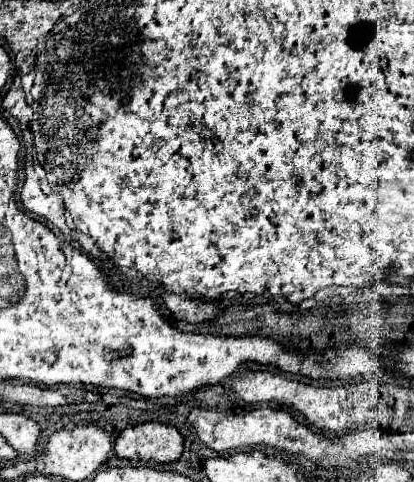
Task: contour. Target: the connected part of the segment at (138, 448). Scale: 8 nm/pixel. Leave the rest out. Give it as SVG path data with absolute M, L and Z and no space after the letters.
M144 422L124 428L114 444L114 450L118 458L172 464L182 456L182 444L184 438L174 426Z

